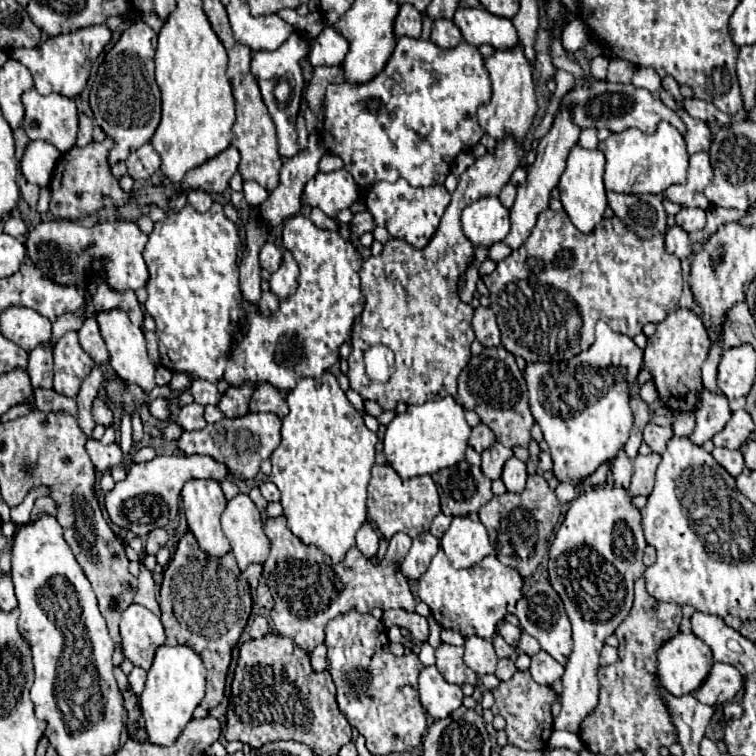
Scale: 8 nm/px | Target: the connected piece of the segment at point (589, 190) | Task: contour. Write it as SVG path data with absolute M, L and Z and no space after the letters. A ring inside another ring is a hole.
M575 144L567 168L559 180L559 192L561 192L561 204L567 210L569 220L581 230L583 234L591 234L595 224L603 220L605 208L607 208L607 196L605 196L605 186L603 186L603 168L605 168L605 156L601 150L585 150L583 146Z

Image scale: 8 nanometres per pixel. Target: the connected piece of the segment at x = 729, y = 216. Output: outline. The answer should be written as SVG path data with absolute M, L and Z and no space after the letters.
M711 206L707 210L707 226L705 226L705 238L715 232L719 226L731 222L731 220L741 220L745 218L747 212L739 212L739 210L729 210L729 208L719 208L719 206Z

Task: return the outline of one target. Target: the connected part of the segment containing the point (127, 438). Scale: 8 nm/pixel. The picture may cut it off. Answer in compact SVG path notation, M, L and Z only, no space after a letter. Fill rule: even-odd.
M124 411L121 416L121 442L119 444L125 456L132 451L132 432L131 414Z

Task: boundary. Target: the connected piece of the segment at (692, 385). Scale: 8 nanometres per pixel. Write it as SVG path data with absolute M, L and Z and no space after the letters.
M677 308L673 310L665 322L657 324L657 332L647 340L645 348L645 368L651 370L659 398L665 402L667 408L675 412L689 412L695 408L701 384L701 366L709 352L709 336L699 316L691 314L689 310Z

